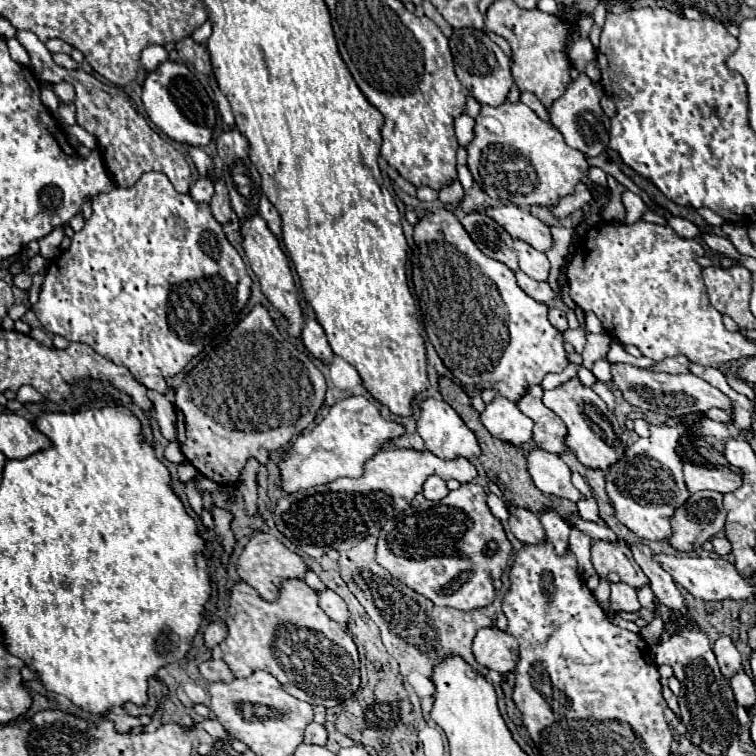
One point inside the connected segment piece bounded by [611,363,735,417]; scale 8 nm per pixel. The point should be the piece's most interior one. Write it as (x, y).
(679, 395)

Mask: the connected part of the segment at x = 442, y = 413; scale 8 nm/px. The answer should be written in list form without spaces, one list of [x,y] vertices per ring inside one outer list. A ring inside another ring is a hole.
[[[423,399],[417,433],[425,441],[425,449],[439,459],[465,457],[475,461],[481,455],[477,439],[461,417],[445,401]]]

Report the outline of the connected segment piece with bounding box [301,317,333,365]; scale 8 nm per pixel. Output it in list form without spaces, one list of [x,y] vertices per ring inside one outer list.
[[[307,317],[301,339],[303,339],[303,345],[307,347],[307,351],[309,351],[315,359],[331,365],[331,361],[333,361],[333,351],[331,351],[329,343],[327,343],[325,331],[321,329],[321,325],[319,325],[313,317]]]

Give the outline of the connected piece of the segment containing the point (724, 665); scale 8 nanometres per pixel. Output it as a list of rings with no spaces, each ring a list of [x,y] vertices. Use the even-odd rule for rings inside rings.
[[[719,637],[713,645],[713,651],[715,651],[715,657],[717,657],[717,663],[719,663],[719,669],[721,669],[721,675],[725,679],[731,679],[737,671],[741,671],[741,655],[739,651],[735,649],[733,641],[729,637]]]

